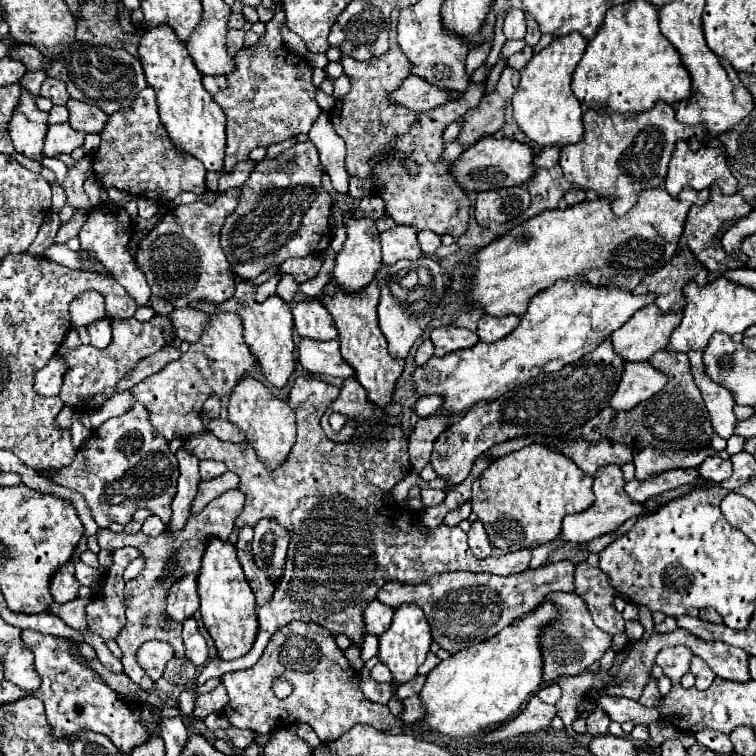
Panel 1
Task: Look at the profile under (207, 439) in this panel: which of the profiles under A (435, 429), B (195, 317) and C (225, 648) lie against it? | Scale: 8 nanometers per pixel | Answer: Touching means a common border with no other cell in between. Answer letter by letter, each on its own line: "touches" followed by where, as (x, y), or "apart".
A: touches (408, 452)
B: apart
C: touches (251, 645)

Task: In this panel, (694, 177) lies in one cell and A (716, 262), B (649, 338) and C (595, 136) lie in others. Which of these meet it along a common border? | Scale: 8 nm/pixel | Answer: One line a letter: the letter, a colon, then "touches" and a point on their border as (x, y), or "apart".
A: touches (726, 194)
B: apart
C: touches (674, 150)

